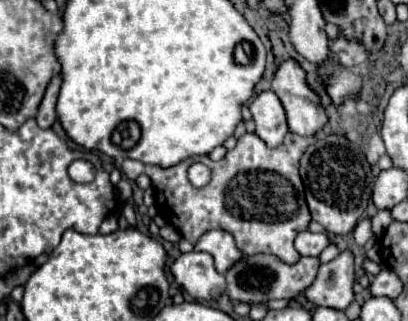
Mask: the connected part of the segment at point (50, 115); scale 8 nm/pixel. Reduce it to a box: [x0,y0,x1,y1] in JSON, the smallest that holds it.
[37,76,63,128]

